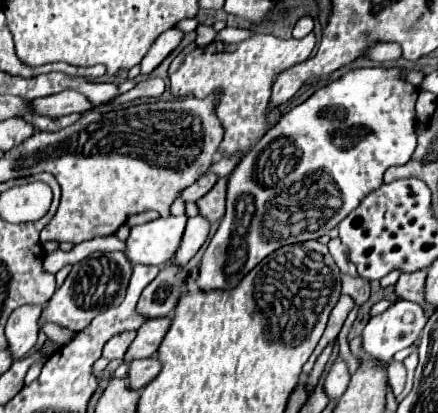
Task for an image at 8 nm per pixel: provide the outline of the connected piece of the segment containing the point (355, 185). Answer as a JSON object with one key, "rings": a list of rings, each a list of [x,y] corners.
{"rings":[[[354,69],[342,79],[318,89],[302,105],[286,113],[232,171],[228,181],[226,215],[200,261],[196,279],[198,289],[232,289],[272,251],[284,245],[320,239],[330,233],[370,191],[382,185],[382,175],[388,167],[408,163],[416,149],[414,93],[416,87],[402,81],[398,69]]]}

